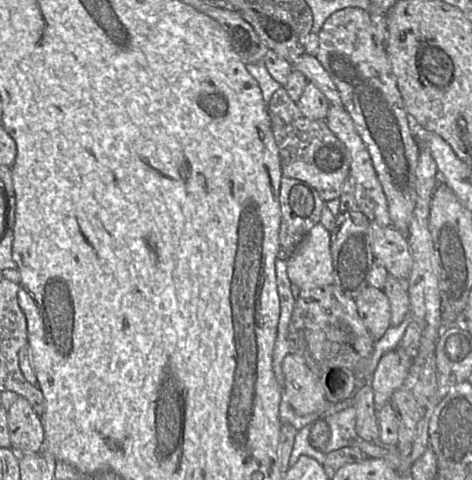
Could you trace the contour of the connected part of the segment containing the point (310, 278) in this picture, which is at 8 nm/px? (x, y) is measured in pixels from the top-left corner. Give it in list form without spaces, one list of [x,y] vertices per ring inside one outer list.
[[[321,223],[315,225],[287,260],[287,275],[299,289],[333,285],[330,251],[331,233]]]

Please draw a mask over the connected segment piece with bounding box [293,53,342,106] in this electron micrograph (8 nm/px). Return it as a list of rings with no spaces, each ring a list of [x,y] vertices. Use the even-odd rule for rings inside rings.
[[[303,53],[295,62],[293,68],[303,73],[309,82],[315,84],[331,106],[342,105],[335,84],[315,56]]]

